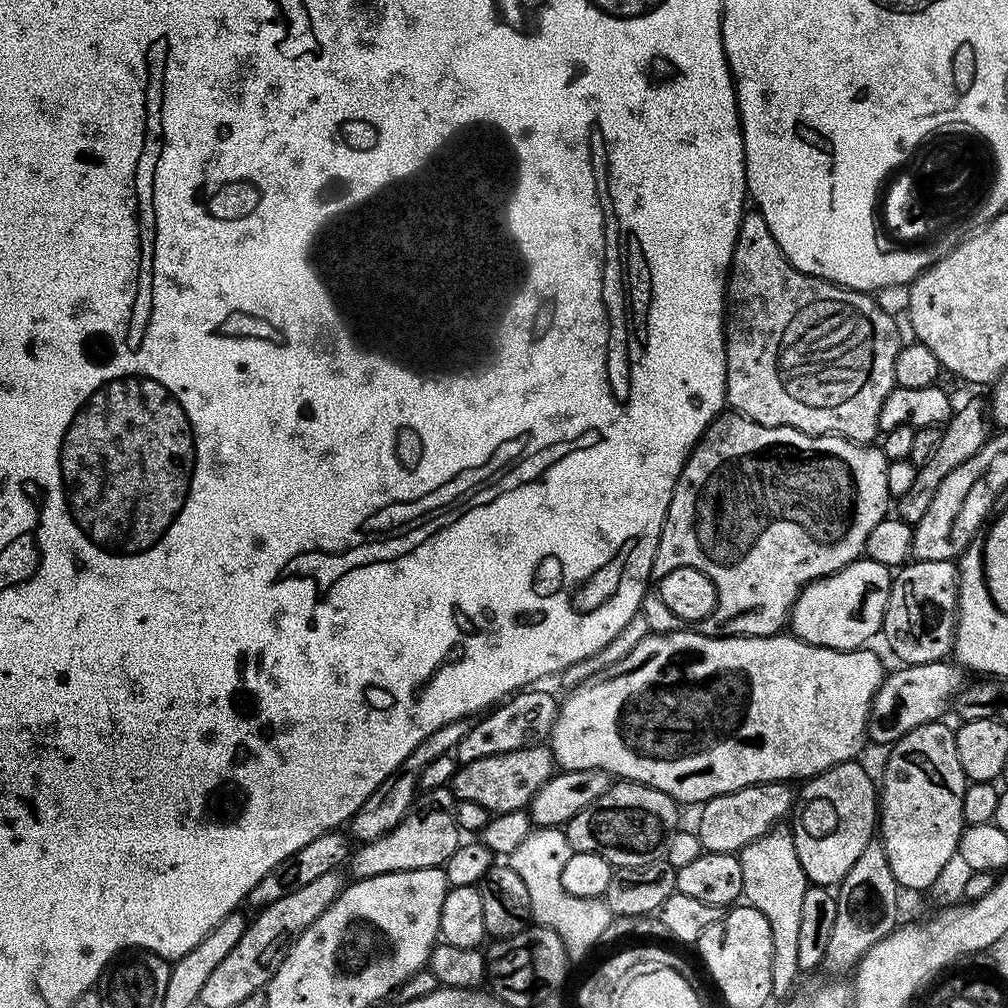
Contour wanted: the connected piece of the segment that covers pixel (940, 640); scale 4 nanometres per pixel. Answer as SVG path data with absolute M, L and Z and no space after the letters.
M913 559L893 575L890 602L886 602L883 639L888 639L901 665L944 660L952 652L952 643L956 640L959 606L960 574L957 565L950 560Z

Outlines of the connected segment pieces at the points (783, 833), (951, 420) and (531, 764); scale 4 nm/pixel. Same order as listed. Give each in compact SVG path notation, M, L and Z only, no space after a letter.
M791 827L770 829L765 836L745 846L738 855L742 862L743 899L766 916L773 935L772 996L787 997L793 991L792 983L800 972L800 931L806 927L802 902L810 887L802 862L798 862L798 850L794 850Z
M980 398L971 399L968 406L953 411L949 416L947 424L943 425L940 441L934 449L934 454L930 454L930 458L926 458L926 462L917 467L914 486L910 486L907 494L895 501L894 512L899 519L915 526L922 518L922 514L926 514L926 509L930 506L938 486L942 486L942 478L946 478L950 470L962 466L966 458L974 458L974 454L982 450L982 446L988 441L990 435L990 412L985 401L983 404L981 400Z
M549 745L524 747L506 754L480 758L477 762L461 765L450 785L457 801L473 801L491 814L502 814L525 809L539 789L556 772L555 756Z

